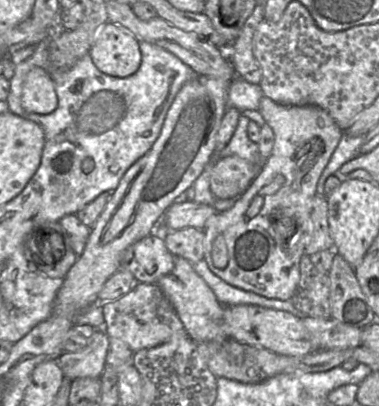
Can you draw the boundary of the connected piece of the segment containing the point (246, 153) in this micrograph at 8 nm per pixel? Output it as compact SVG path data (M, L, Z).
M240 116L236 130L229 143L219 151L215 151L214 160L228 156L238 156L259 167L259 172L264 161L259 153L258 144L253 143L247 135L247 127L250 120Z

